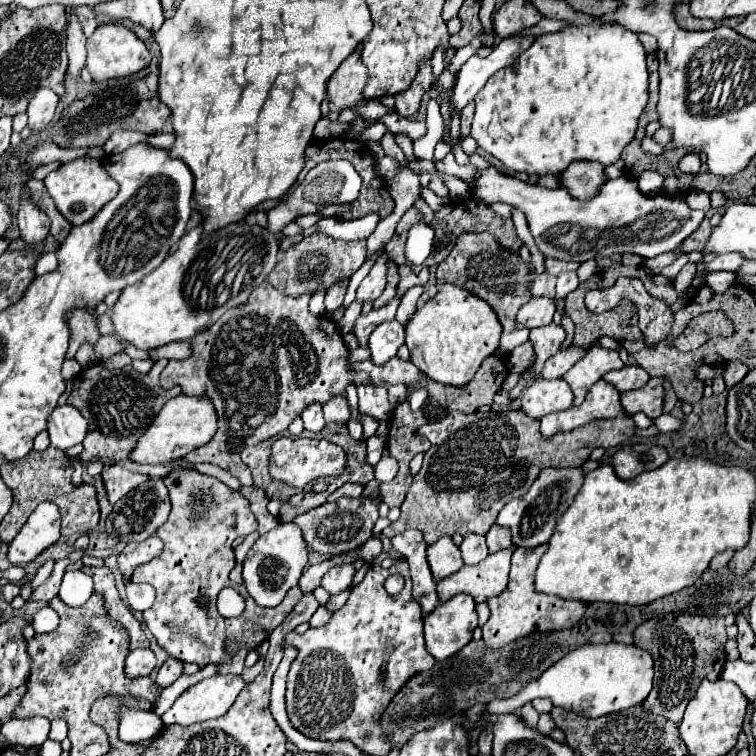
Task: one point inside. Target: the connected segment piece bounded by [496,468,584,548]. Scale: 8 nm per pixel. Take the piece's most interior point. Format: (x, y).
(531, 518)

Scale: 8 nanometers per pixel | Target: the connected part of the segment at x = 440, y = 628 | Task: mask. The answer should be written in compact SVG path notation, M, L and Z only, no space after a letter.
M456 594L448 602L440 604L432 614L424 618L424 636L426 636L426 648L436 660L446 660L448 656L456 654L460 648L464 648L472 640L472 632L478 626L478 616L474 610L474 598L468 594Z

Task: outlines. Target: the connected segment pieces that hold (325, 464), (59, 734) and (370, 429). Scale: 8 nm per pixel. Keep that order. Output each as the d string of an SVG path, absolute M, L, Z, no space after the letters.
M278 438L272 446L270 474L290 486L306 486L308 482L318 480L320 476L336 476L342 474L346 466L346 454L340 446L330 444L328 440L310 440L310 438Z
M52 720L48 738L56 740L56 742L62 742L66 738L66 732L68 732L68 728L66 728L64 720Z
M358 410L352 412L352 418L356 418L358 422L362 422L362 426L364 426L362 440L368 440L368 438L376 432L376 428L378 428L378 422L376 422L374 418L370 418L370 416L362 416L362 414L358 414Z

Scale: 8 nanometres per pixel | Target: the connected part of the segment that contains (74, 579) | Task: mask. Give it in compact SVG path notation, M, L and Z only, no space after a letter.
M68 570L60 586L60 598L68 606L80 606L92 596L92 578L82 570Z

